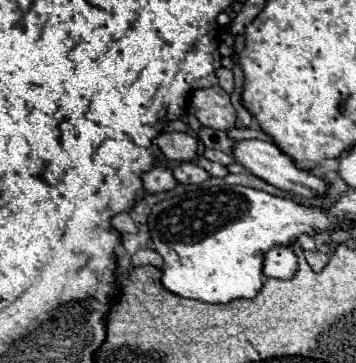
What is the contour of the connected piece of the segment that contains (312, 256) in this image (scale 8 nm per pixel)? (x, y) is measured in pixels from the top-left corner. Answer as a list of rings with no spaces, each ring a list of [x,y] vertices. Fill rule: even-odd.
[[[307,251],[305,257],[307,257],[307,263],[311,265],[311,269],[319,273],[319,271],[329,263],[329,257],[331,257],[331,255],[329,255],[329,253],[319,253],[319,251],[317,251],[317,253]]]

